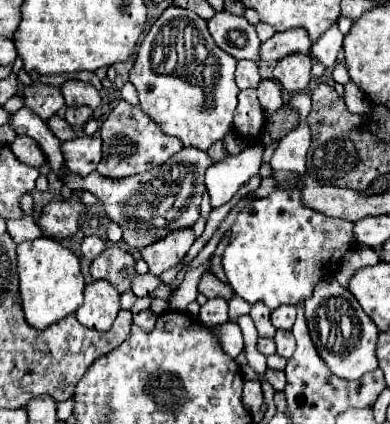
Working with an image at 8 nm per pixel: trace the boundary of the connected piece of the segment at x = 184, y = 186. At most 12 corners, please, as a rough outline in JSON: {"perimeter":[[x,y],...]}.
{"perimeter":[[182,148],[140,176],[62,172],[100,198],[130,248],[200,216],[212,160]]}

